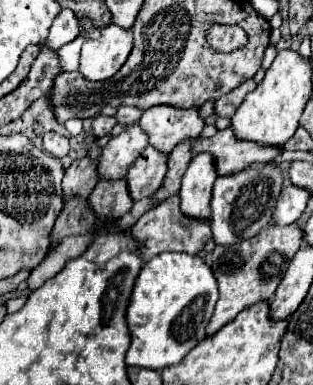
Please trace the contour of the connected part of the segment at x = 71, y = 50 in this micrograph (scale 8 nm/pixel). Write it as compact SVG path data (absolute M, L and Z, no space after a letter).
M91 29L86 32L86 36L76 38L72 43L64 45L58 49L58 59L60 59L60 71L76 71L78 69L78 53L80 53L80 45L88 41L91 37L97 39L100 37L100 29Z

